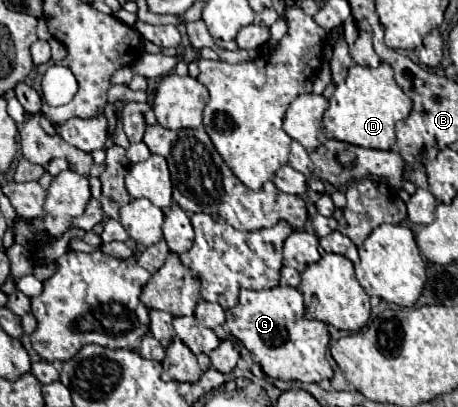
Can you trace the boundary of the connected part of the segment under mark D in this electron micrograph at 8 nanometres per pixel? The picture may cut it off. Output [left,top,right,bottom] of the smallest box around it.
[323,62,411,150]

